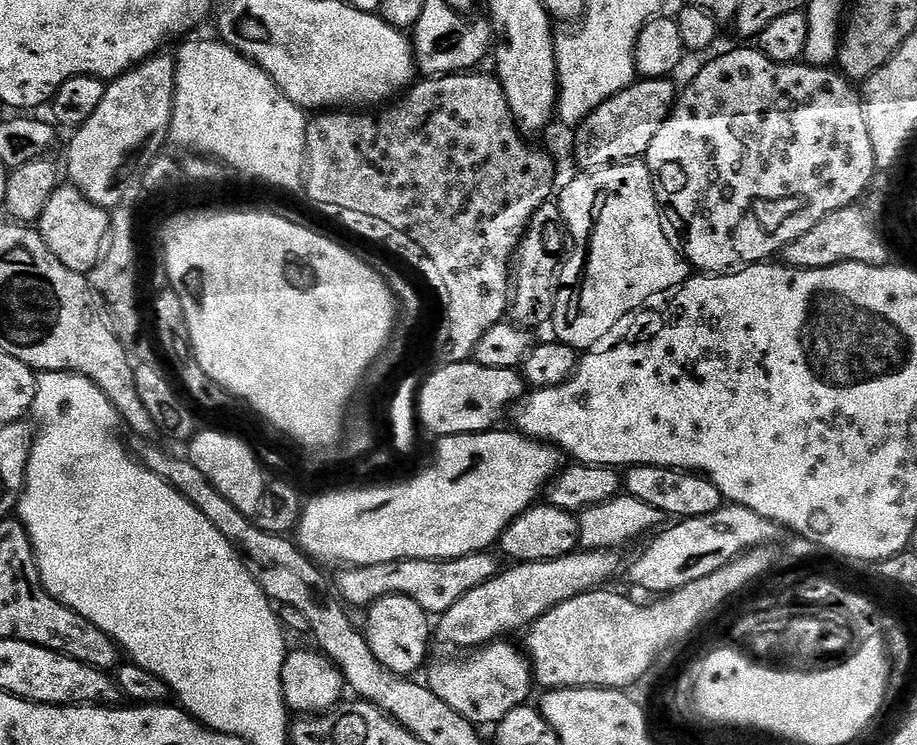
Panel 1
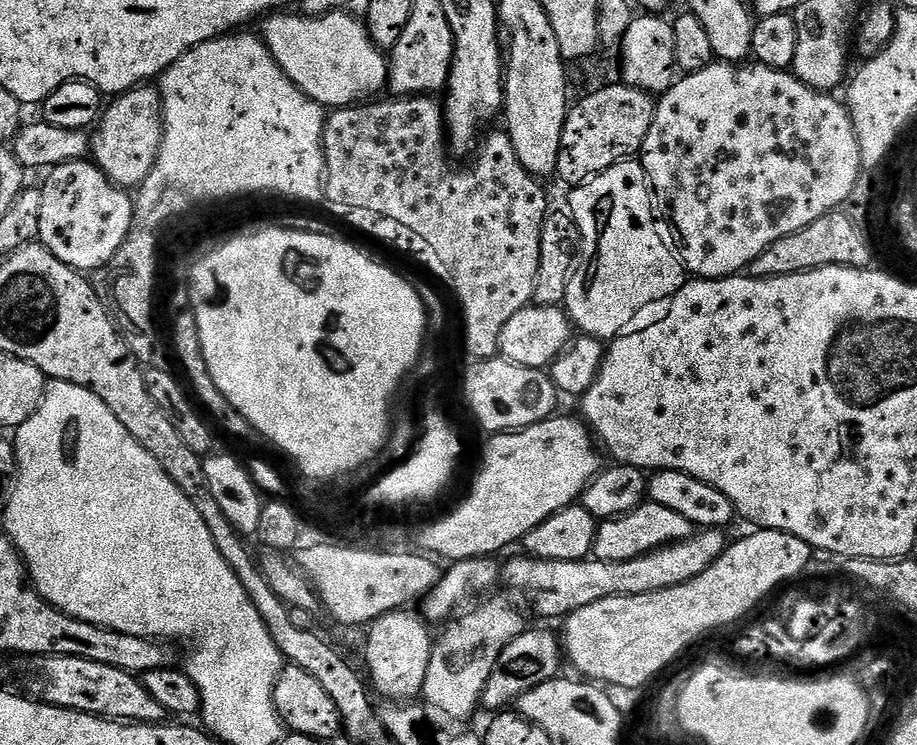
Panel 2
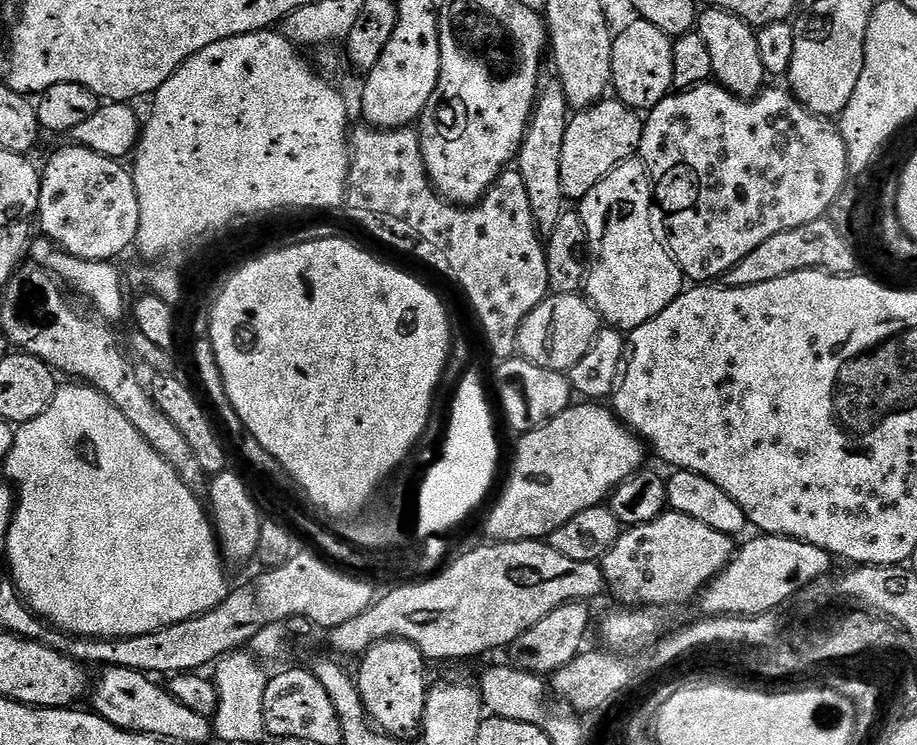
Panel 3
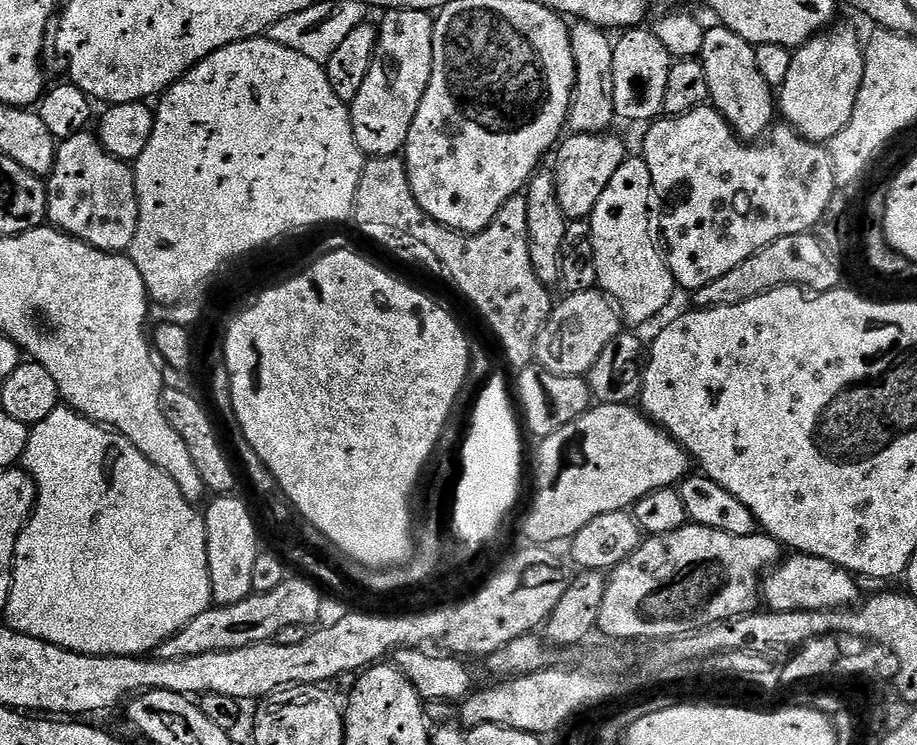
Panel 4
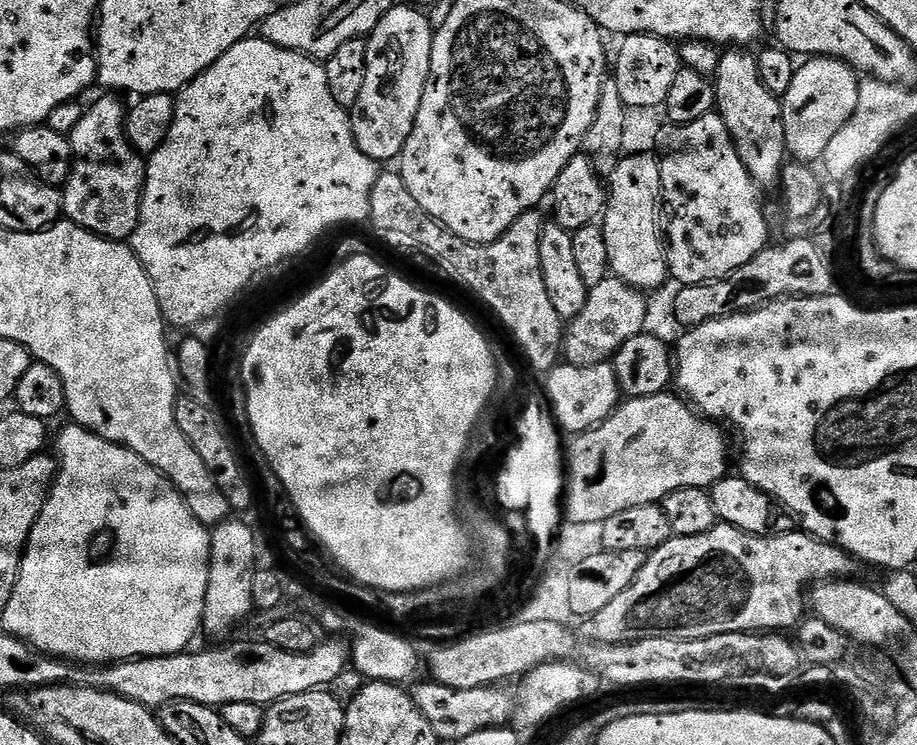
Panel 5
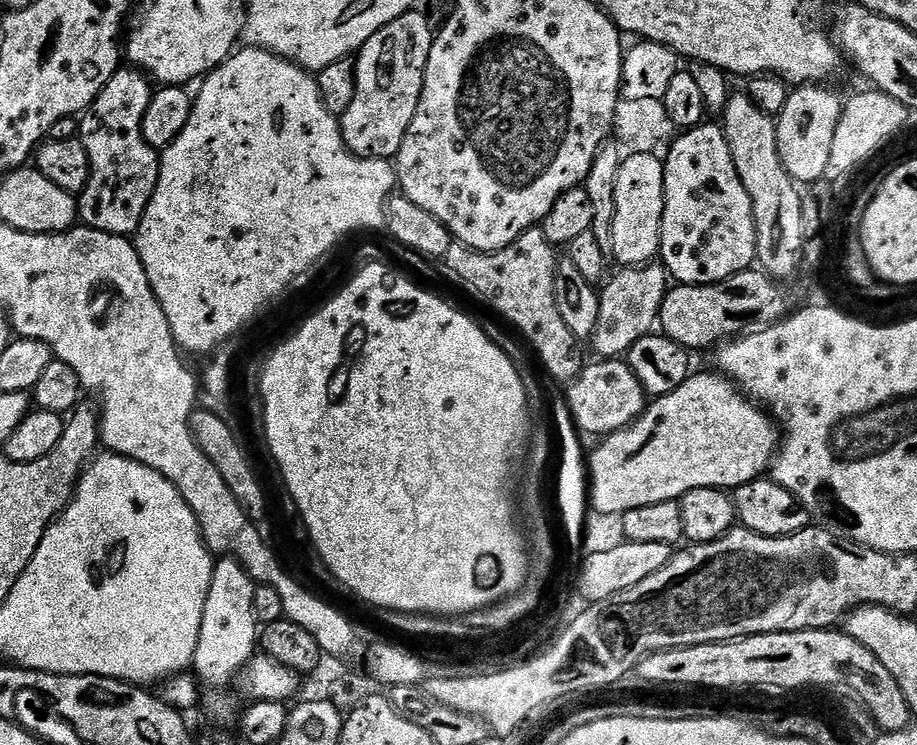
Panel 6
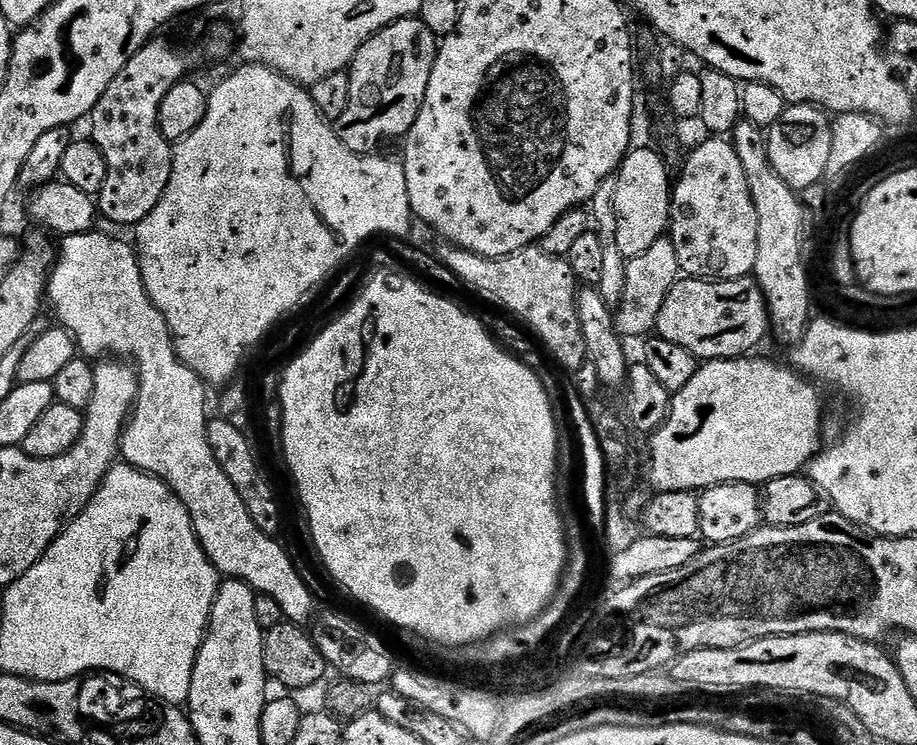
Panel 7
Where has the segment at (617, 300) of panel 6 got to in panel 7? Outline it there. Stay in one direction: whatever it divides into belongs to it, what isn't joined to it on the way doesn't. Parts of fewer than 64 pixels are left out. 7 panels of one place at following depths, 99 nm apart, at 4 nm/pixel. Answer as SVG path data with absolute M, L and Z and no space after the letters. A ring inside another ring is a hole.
M662 238L654 242L650 250L642 250L642 254L628 260L626 290L614 312L616 330L621 337L644 335L647 337L655 329L658 314L662 310L662 302L666 302L666 294L670 294L670 290L676 285L676 281L681 279L681 276L678 253L671 238Z

